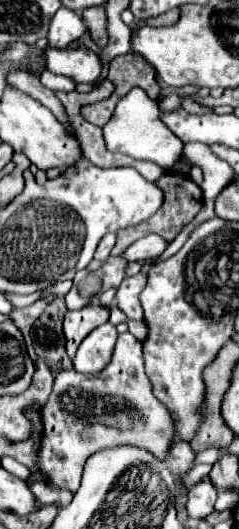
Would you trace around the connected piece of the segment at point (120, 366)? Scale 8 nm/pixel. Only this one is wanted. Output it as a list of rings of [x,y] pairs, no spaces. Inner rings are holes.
[[[123,333],[117,339],[111,363],[101,373],[83,375],[71,369],[55,377],[53,393],[43,409],[39,467],[49,475],[53,487],[77,491],[83,465],[93,453],[117,445],[141,445],[141,449],[149,449],[155,457],[165,459],[173,441],[173,417],[169,417],[165,405],[153,397],[143,371],[141,343],[131,333]]]

